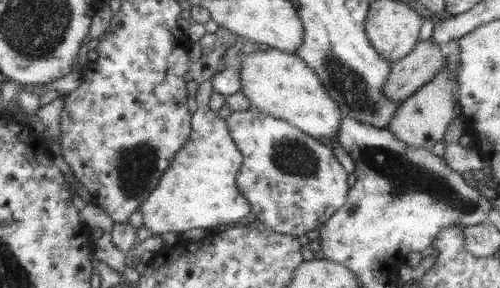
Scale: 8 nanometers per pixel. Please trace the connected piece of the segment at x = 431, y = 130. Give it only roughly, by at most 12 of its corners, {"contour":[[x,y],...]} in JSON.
{"contour":[[445,66],[398,104],[387,130],[431,149],[452,120],[456,73]]}

